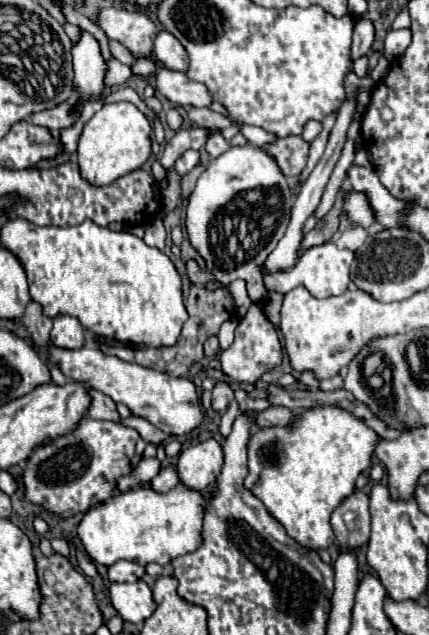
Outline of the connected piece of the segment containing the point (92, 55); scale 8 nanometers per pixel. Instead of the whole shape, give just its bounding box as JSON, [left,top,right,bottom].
[73,33,105,99]

